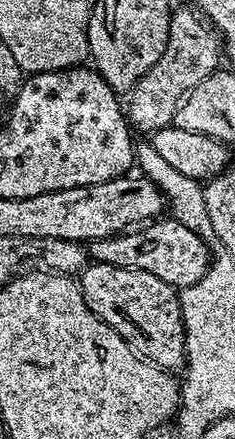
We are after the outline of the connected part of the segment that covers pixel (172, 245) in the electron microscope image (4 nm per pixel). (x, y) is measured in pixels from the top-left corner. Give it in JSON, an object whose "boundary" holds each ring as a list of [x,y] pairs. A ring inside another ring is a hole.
{"boundary":[[[162,217],[149,225],[127,229],[121,235],[90,240],[88,255],[96,263],[144,269],[144,273],[152,273],[152,277],[160,277],[160,281],[181,289],[194,285],[210,267],[212,251],[206,247],[209,247],[207,242],[199,238],[195,231],[180,225],[172,217]]]}

